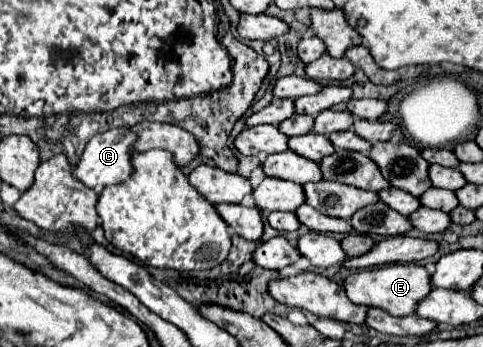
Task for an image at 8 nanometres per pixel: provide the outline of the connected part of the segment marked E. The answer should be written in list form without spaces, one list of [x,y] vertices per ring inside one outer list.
[[[397,263],[397,265],[385,265],[377,269],[365,269],[359,273],[353,273],[345,279],[345,291],[347,297],[357,303],[357,305],[367,305],[367,307],[379,307],[395,317],[407,317],[413,315],[419,301],[423,301],[431,293],[431,275],[427,269],[419,263]]]

